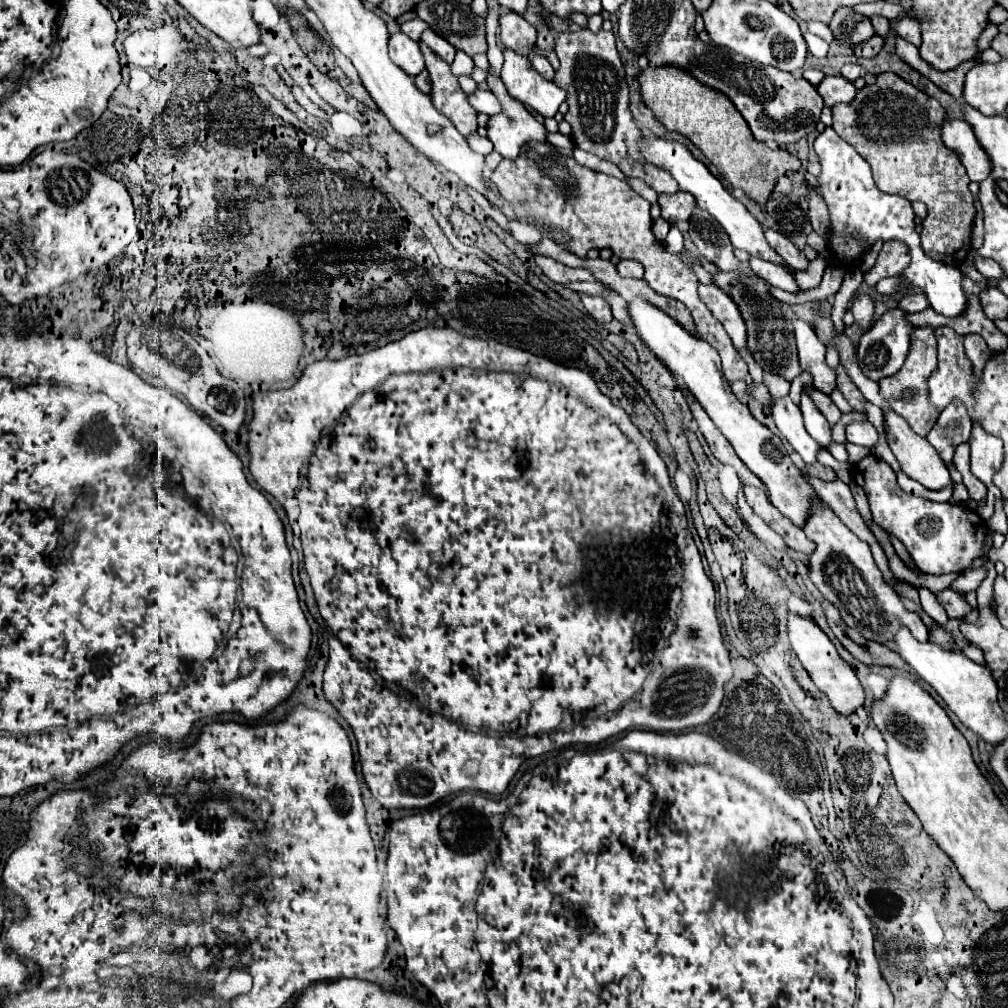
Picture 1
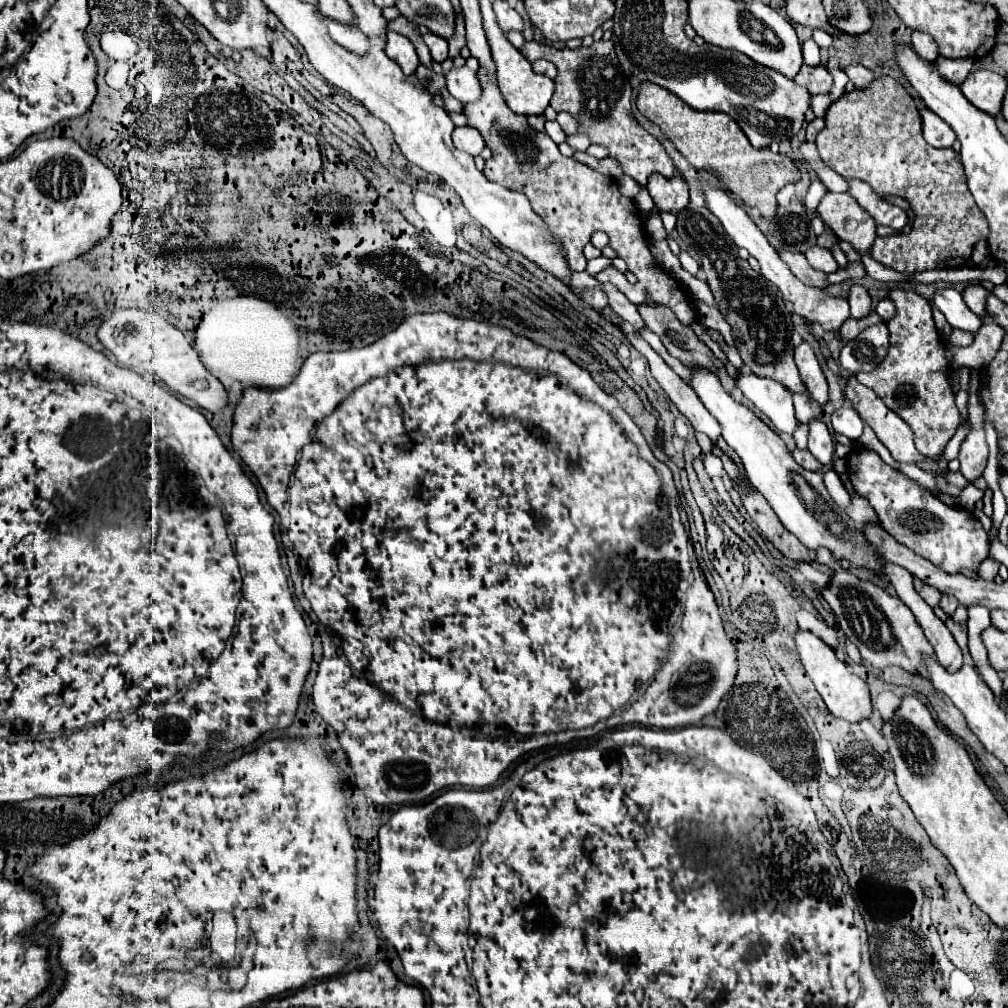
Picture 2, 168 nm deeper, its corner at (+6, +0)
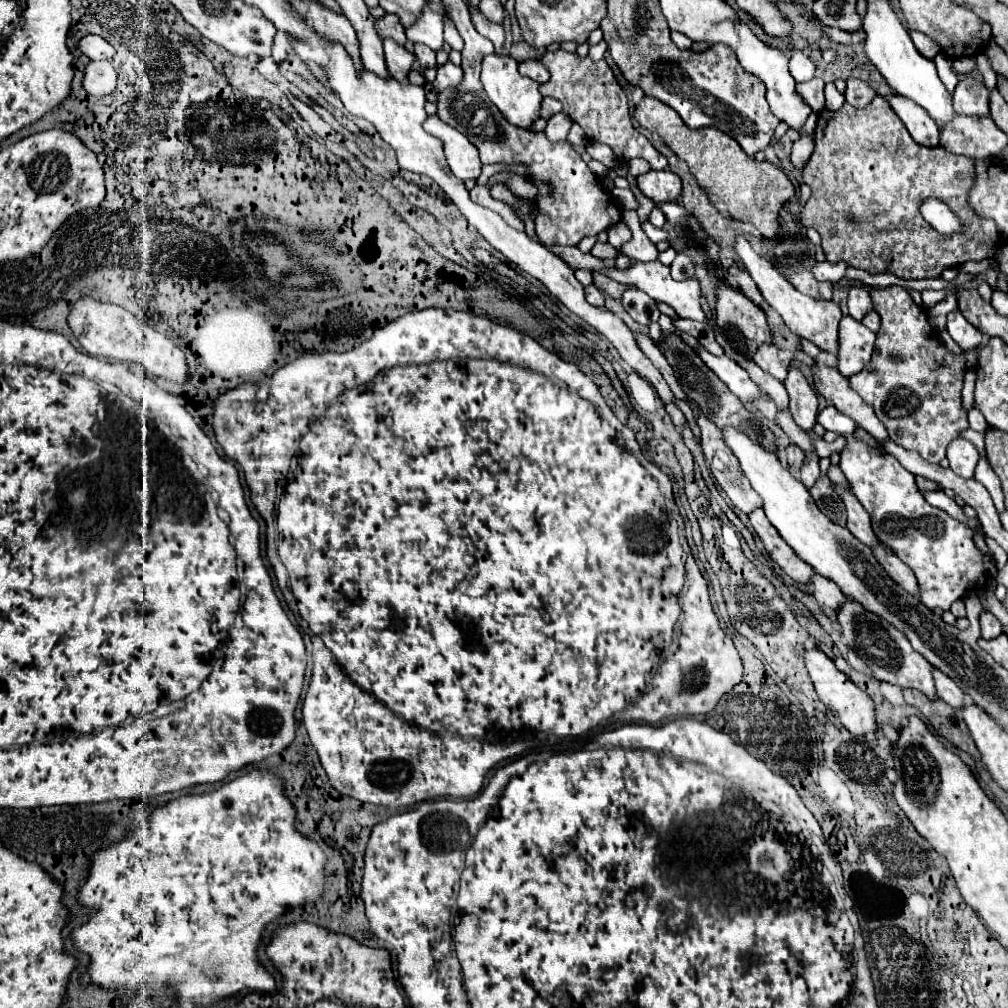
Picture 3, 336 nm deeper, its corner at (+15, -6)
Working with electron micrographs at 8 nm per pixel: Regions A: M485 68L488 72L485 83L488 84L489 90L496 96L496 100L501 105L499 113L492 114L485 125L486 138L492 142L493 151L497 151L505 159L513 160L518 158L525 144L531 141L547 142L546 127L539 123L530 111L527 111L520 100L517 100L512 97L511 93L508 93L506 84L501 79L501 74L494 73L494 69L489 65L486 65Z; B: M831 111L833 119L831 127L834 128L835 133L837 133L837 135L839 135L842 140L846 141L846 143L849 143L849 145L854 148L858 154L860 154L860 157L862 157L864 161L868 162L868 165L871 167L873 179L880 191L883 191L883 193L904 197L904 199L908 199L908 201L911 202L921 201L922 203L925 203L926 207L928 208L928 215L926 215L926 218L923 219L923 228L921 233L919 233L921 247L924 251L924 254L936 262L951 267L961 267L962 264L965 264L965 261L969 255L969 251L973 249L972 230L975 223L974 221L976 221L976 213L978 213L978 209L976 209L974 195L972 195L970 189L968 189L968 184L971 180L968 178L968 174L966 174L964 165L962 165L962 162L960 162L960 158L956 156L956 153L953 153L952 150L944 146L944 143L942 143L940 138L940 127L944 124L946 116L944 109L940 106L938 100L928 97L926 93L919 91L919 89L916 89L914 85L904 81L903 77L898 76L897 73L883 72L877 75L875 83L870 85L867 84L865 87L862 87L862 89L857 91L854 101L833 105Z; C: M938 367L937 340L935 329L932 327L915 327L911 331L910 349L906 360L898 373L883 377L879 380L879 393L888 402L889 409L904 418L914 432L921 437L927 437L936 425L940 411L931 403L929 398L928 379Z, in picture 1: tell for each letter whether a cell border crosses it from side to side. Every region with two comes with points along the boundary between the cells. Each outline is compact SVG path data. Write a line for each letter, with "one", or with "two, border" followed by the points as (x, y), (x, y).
A: one
B: one
C: one

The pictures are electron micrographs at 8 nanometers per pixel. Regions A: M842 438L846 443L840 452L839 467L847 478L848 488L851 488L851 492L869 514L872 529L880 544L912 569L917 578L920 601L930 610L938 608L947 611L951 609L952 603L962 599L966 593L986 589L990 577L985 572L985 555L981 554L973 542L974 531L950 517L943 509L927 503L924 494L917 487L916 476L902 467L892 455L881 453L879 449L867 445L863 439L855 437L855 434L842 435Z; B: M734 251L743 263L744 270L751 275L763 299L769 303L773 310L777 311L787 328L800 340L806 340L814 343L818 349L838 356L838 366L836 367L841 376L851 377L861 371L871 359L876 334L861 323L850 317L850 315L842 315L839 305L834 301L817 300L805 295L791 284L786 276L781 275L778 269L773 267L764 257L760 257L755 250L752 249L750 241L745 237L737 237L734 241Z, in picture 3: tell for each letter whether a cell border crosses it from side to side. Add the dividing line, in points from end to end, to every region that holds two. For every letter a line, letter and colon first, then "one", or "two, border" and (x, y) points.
A: one
B: two, border (844, 315), (840, 319), (837, 329), (838, 355)

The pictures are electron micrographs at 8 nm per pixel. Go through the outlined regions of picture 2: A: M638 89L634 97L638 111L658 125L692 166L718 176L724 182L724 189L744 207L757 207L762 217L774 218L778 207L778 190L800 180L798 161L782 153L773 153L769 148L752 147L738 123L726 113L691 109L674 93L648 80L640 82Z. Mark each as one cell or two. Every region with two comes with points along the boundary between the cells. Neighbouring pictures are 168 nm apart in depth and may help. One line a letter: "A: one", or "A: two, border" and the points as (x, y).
A: one

